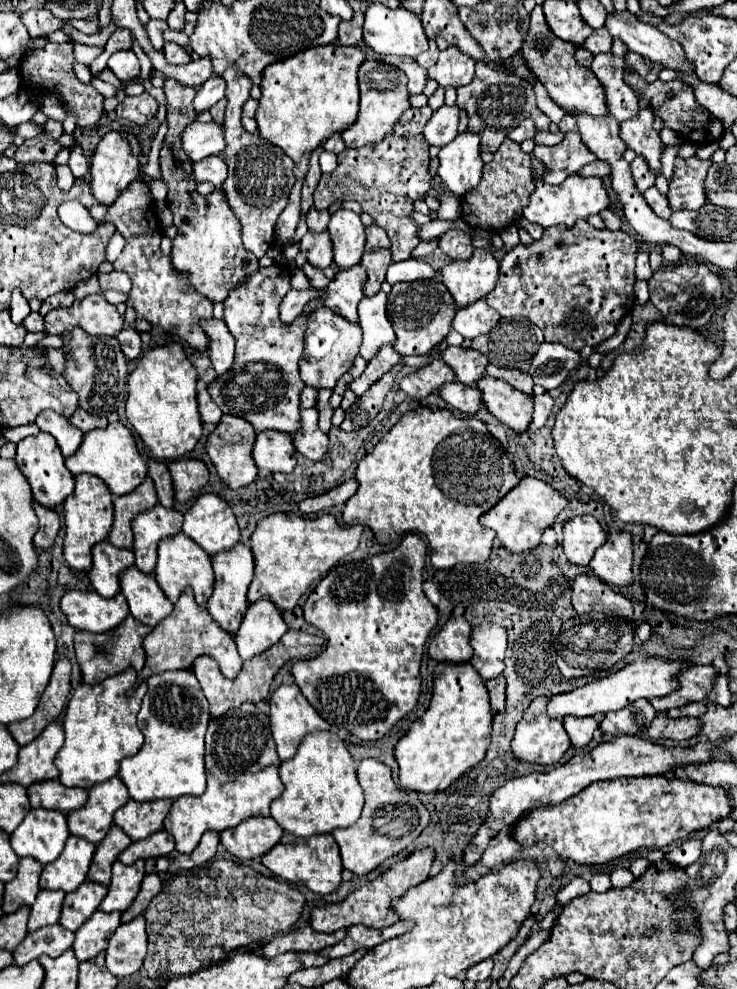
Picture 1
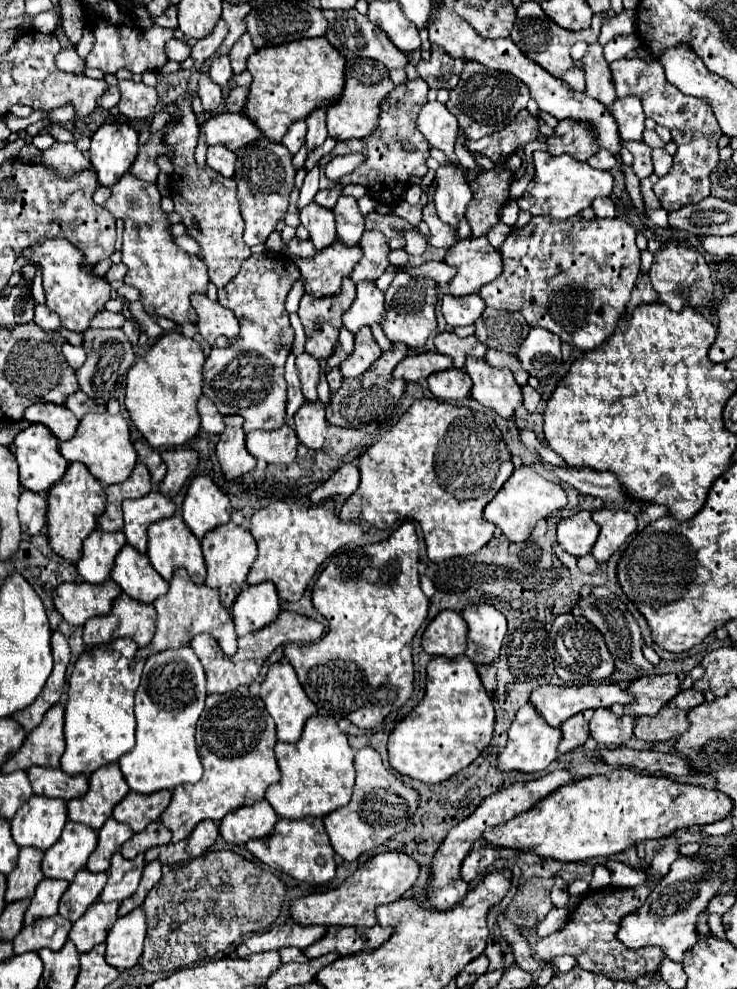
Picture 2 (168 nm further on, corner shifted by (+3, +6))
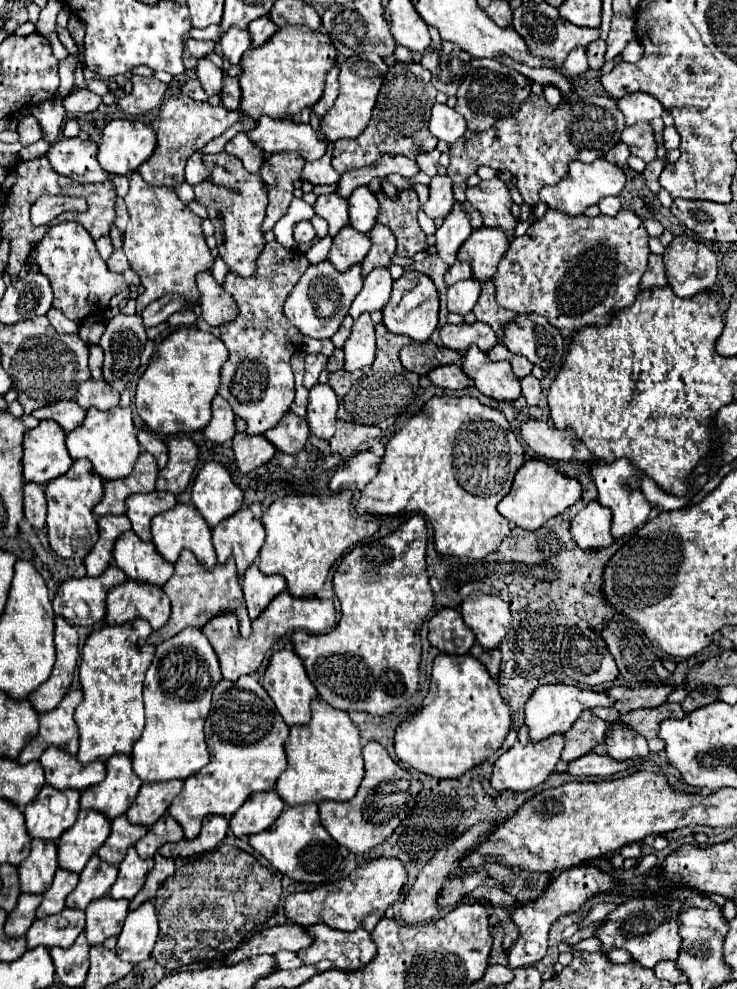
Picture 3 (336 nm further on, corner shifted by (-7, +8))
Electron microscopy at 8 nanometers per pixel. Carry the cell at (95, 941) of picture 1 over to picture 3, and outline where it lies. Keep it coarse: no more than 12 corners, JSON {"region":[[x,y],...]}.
{"region":[[102,897],[86,909],[86,939],[116,937],[128,913],[126,899]]}

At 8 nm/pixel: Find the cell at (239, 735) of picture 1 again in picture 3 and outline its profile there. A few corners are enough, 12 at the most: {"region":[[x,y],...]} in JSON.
{"region":[[250,675],[216,685],[210,763],[168,809],[184,839],[286,769],[290,727]]}

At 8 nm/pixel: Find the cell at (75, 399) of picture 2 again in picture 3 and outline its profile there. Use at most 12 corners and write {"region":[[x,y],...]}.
{"region":[[104,381],[80,383],[76,401],[84,409],[108,411],[120,395]]}

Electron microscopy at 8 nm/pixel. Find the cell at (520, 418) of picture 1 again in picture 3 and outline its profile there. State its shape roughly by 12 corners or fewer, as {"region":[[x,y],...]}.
{"region":[[476,345],[462,369],[496,401],[514,403],[520,379]]}

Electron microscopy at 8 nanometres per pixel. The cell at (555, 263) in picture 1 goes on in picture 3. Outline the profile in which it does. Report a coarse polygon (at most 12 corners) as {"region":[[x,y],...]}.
{"region":[[554,209],[510,241],[496,303],[604,327],[640,293],[638,215]]}

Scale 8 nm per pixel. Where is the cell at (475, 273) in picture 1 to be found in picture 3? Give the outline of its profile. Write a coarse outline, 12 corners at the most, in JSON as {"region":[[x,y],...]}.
{"region":[[480,227],[464,241],[458,259],[472,279],[490,281],[508,251],[502,229]]}

